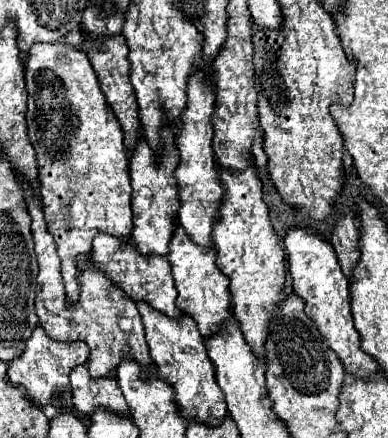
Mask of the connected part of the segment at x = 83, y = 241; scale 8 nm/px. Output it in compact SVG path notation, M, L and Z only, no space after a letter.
M61 41L57 43L35 43L25 63L25 85L27 85L27 125L29 139L35 149L39 183L41 183L41 205L49 233L57 243L57 253L61 257L61 275L65 281L67 307L79 299L79 259L87 257L93 247L93 237L97 233L107 233L123 241L131 239L133 215L131 215L131 179L127 171L127 151L123 145L123 131L113 115L111 107L101 93L97 75L81 51L71 51Z

